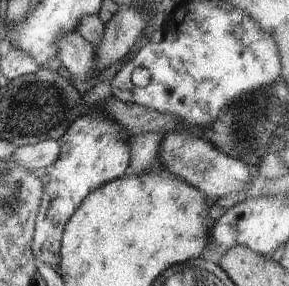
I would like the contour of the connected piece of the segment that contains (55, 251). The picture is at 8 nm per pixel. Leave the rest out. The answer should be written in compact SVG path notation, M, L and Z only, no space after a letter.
M90 112L76 118L60 136L60 154L41 176L44 188L35 222L32 252L35 260L59 268L64 227L78 205L94 188L123 176L131 162L130 136L120 124L108 120L102 112Z

